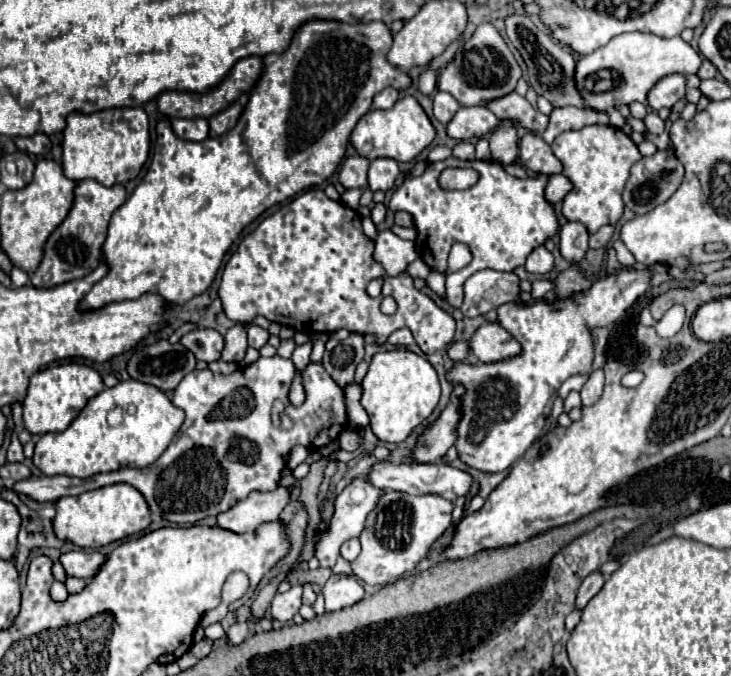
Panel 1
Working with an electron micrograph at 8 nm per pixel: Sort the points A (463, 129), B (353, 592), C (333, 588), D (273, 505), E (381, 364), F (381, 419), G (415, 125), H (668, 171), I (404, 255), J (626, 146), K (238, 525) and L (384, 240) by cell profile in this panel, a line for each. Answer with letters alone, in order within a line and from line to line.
A
B C
D K
E F
G
H
I L
J

